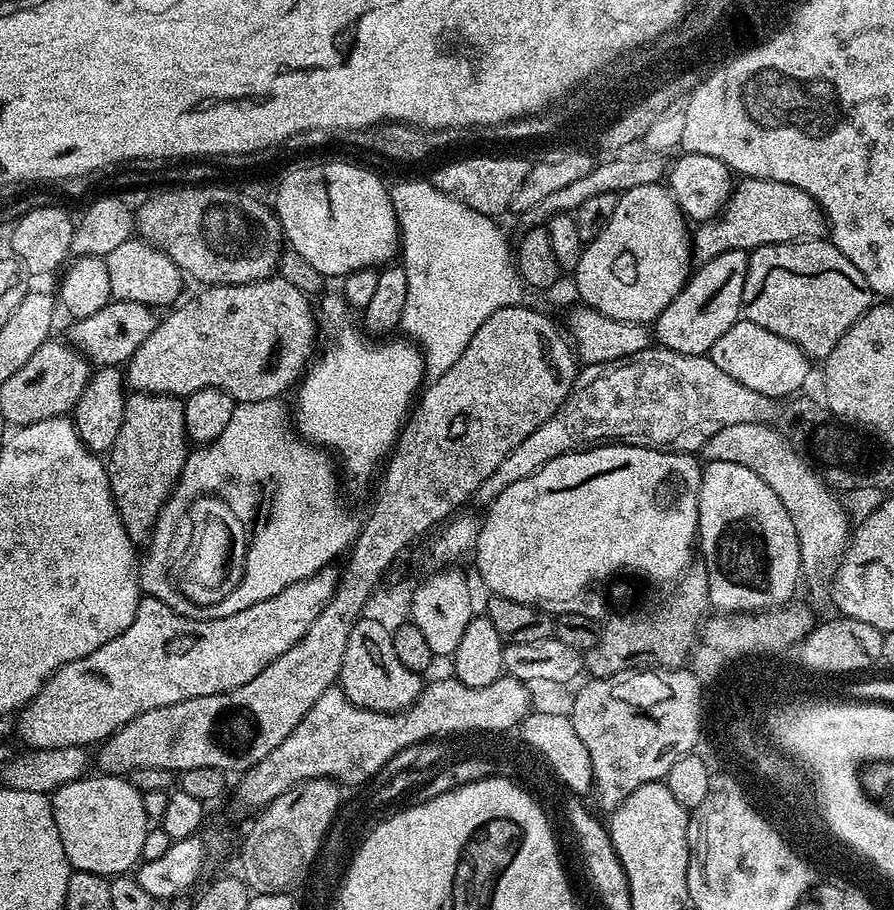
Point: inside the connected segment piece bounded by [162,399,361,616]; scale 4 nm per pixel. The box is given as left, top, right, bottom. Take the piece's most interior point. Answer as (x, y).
(309, 528)

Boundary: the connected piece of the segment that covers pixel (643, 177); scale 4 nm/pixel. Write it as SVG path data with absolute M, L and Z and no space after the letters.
M646 154L648 156L640 156L637 160L604 160L595 163L588 174L578 178L575 182L570 182L565 189L559 189L555 193L551 193L549 197L542 198L538 205L532 206L530 210L519 213L520 230L528 231L530 229L543 227L548 220L558 213L575 213L578 206L582 206L582 202L586 202L586 198L594 198L594 194L606 194L615 192L629 192L634 190L634 186L650 186L651 184L661 183L665 179L666 173L670 167L669 161L663 160L664 156L660 154Z

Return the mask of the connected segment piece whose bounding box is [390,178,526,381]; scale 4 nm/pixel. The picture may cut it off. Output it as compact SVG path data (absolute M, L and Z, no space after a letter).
M424 178L424 180L404 180L401 184L396 185L393 183L390 191L392 194L392 205L400 223L402 267L406 270L406 310L402 310L399 331L409 341L418 345L424 357L424 371L427 379L433 381L437 380L442 374L446 374L446 370L450 370L450 366L454 366L454 362L458 362L458 358L462 358L462 350L466 350L466 346L470 346L470 338L474 338L474 333L478 330L478 326L482 326L482 322L486 322L486 318L490 318L490 314L494 314L494 310L505 308L507 304L521 303L525 299L523 296L524 292L526 293L526 288L521 281L520 273L516 271L513 249L510 244L508 248L508 240L504 237L503 230L496 225L499 223L493 217L478 214L478 210L470 210L470 206L450 198L450 194L442 194L442 190L435 188L431 179L428 178Z

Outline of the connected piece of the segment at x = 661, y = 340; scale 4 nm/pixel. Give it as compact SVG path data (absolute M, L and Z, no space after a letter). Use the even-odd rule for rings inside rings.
M742 248L726 250L714 258L703 261L689 275L688 283L658 314L654 322L654 340L659 347L669 348L678 354L707 356L714 342L730 330L742 316L742 286L746 286L748 252Z

